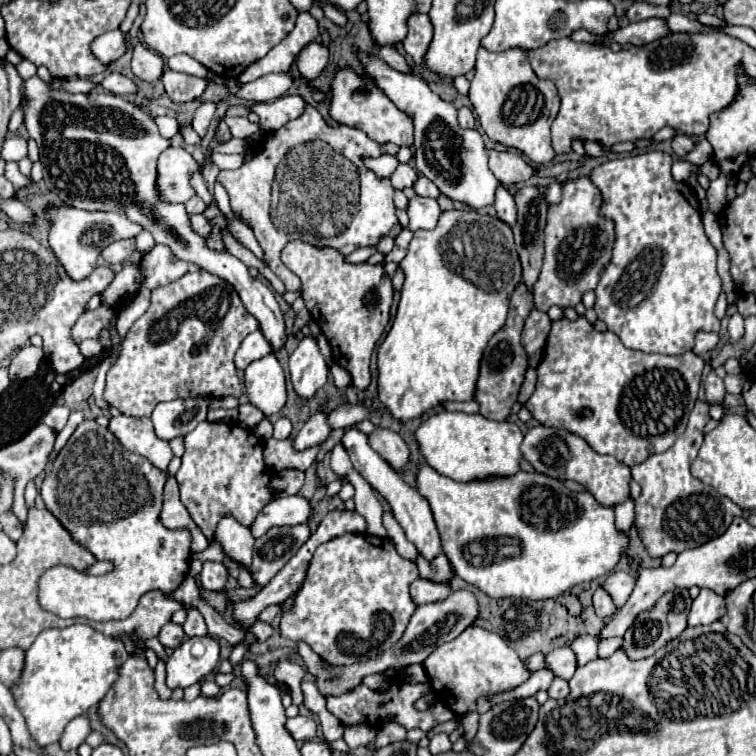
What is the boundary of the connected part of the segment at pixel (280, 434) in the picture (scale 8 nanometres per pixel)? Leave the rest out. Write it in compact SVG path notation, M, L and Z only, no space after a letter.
M278 417L274 421L274 439L288 439L292 433L292 423L288 417Z

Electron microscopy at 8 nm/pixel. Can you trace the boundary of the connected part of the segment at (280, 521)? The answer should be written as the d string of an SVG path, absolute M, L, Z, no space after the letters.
M284 495L276 497L268 503L256 517L252 525L252 535L258 539L270 527L284 527L284 525L300 525L312 519L312 503L302 495Z

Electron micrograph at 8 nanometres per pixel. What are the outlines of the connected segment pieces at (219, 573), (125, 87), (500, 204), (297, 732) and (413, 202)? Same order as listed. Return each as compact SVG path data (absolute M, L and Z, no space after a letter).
M206 561L204 563L204 569L200 573L200 583L204 589L210 589L210 591L222 591L224 585L226 585L226 579L228 579L228 573L226 573L226 567L220 565L220 563L212 563L212 561Z
M110 73L106 75L106 79L102 81L102 87L116 93L116 95L130 95L130 93L138 93L138 85L134 85L132 79L126 79L124 75L118 73Z
M498 187L494 207L496 207L496 217L506 221L508 225L516 223L516 203L514 203L512 193L506 187Z
M292 717L286 721L286 729L294 741L310 741L316 737L316 721L312 717Z
M412 197L408 201L406 213L410 217L410 229L434 229L440 217L440 207L436 199L424 199L424 197Z

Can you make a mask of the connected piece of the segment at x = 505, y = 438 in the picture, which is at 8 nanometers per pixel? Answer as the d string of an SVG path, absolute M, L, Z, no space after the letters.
M442 411L424 419L414 431L414 441L426 463L454 481L472 481L476 477L488 477L488 473L516 473L522 459L522 439L516 423L490 421L480 413L468 415Z

